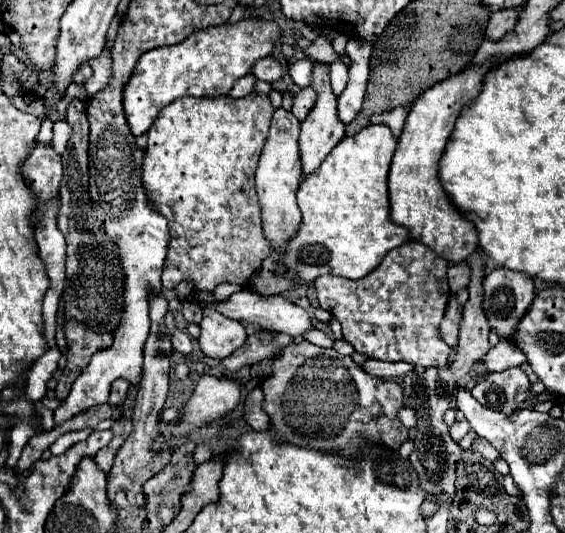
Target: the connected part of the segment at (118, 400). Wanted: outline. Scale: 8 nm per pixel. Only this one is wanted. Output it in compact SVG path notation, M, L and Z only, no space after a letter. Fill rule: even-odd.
M120 378L114 381L111 385L109 403L113 406L122 405L128 396L129 387L131 387L131 384L125 379Z

